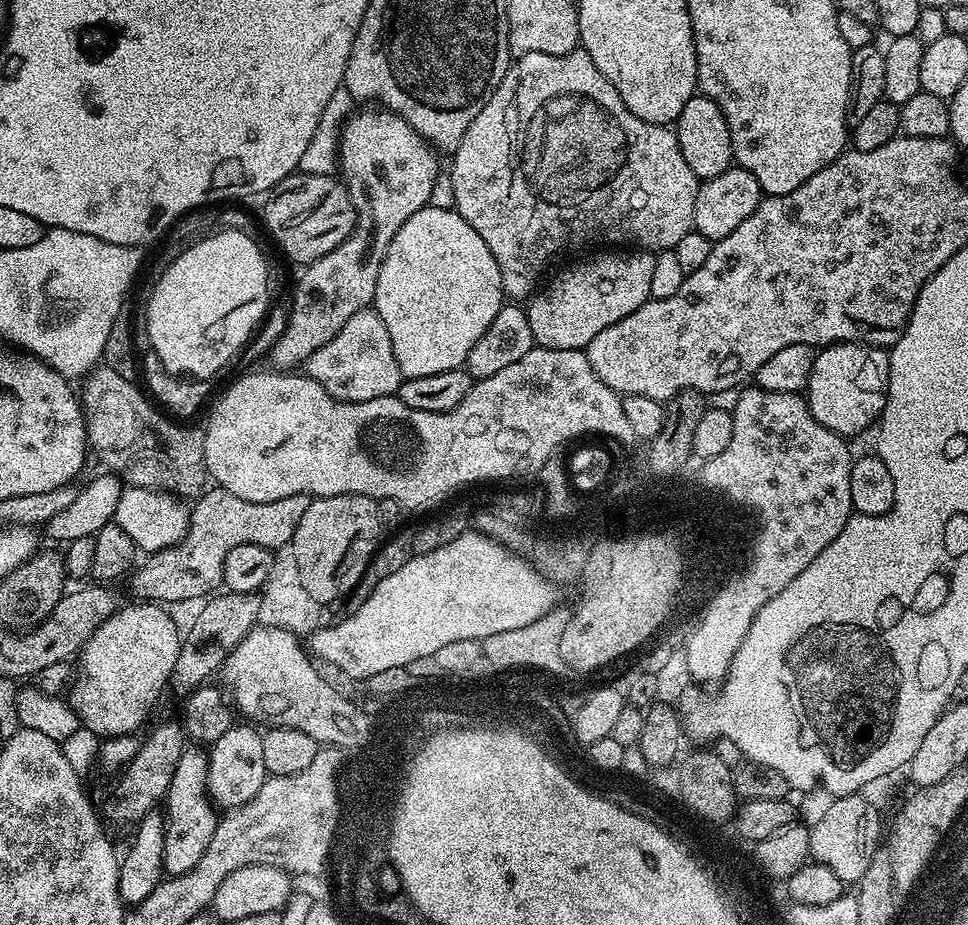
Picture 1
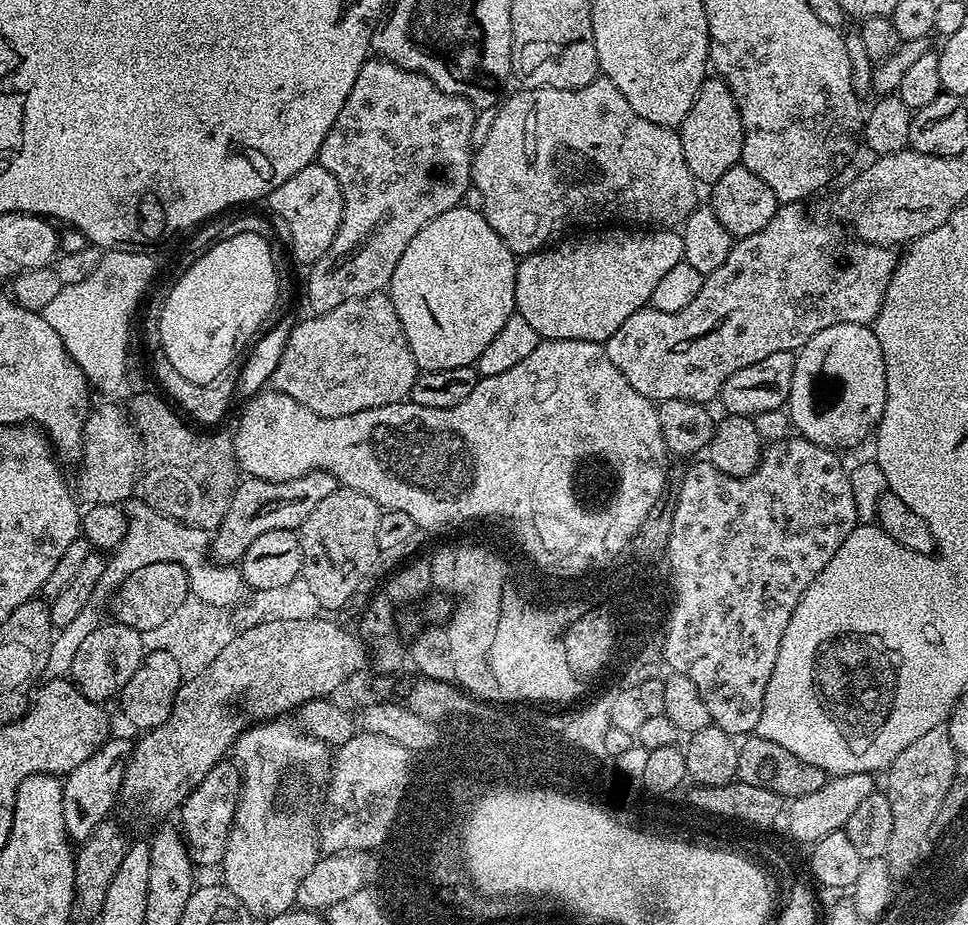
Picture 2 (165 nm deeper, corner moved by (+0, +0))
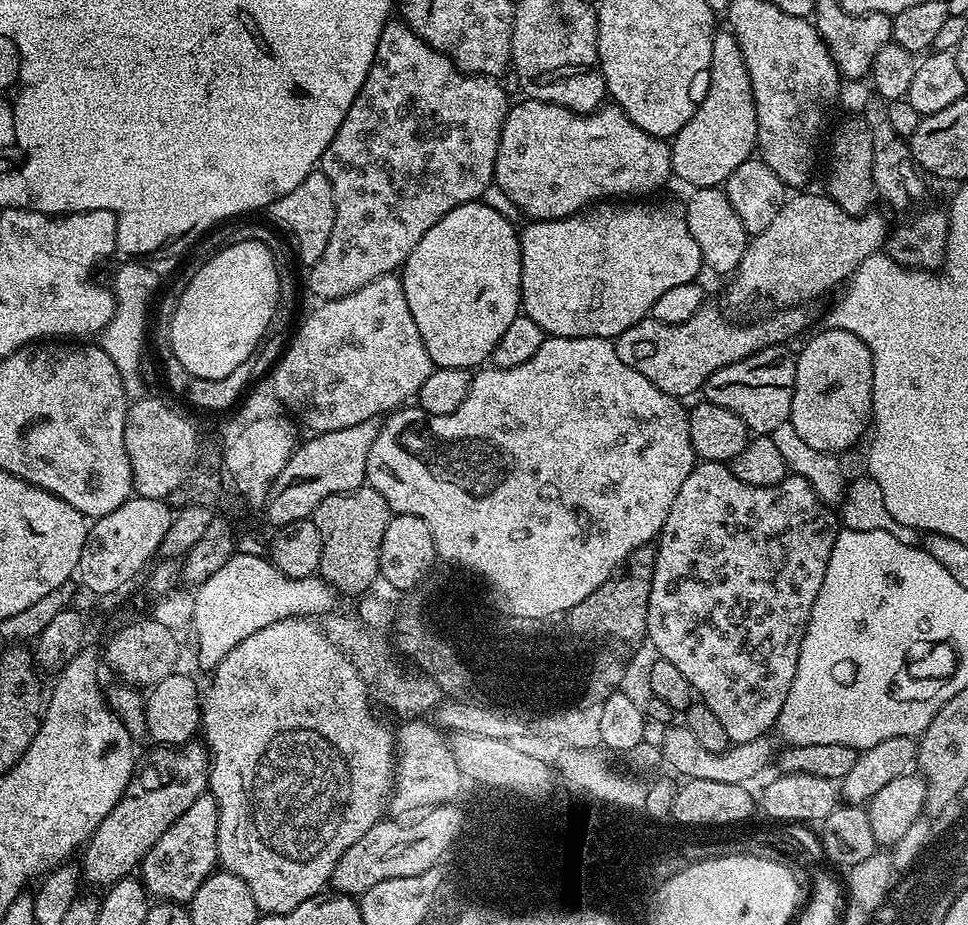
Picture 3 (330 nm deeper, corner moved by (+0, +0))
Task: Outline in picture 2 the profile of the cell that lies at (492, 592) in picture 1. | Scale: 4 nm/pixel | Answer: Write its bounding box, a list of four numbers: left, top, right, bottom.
[120,618,366,818]

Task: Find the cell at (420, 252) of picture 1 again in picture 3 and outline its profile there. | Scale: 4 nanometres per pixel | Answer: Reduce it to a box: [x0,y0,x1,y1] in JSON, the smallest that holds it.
[402,203,522,369]

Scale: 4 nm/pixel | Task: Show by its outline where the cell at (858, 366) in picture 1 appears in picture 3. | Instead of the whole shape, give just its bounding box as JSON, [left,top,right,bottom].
[790,327,874,454]

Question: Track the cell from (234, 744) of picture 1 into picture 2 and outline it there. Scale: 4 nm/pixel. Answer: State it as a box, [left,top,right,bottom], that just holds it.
[178,762,240,868]

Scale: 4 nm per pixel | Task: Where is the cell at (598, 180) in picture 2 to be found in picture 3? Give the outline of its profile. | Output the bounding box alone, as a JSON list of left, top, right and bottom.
[494,99,672,221]

